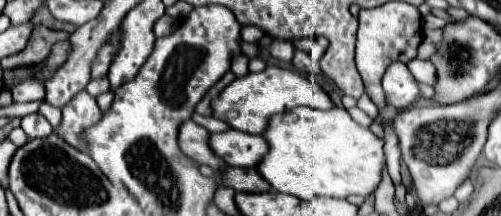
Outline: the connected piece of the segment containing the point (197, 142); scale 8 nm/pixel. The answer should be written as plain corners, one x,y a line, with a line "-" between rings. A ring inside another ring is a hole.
188,119
178,129
178,147
186,157
190,157
202,165
210,165
214,171
220,171
224,167
224,163
208,147
208,135
210,133
204,127
200,127
192,119

